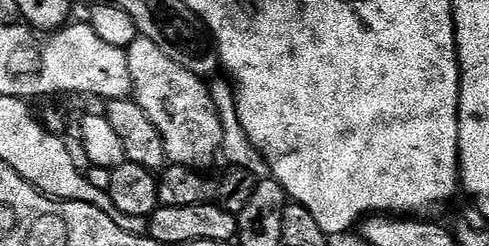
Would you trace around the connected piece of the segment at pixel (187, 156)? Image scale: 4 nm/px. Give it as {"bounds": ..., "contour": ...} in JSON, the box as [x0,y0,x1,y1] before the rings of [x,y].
{"bounds":[126,36,220,169],"contour":[[[138,36],[126,49],[133,101],[146,112],[162,136],[168,162],[193,169],[210,165],[218,158],[220,148],[217,133],[208,132],[206,126],[209,120],[214,122],[218,118],[207,83],[188,69],[175,64],[149,38]]]}

